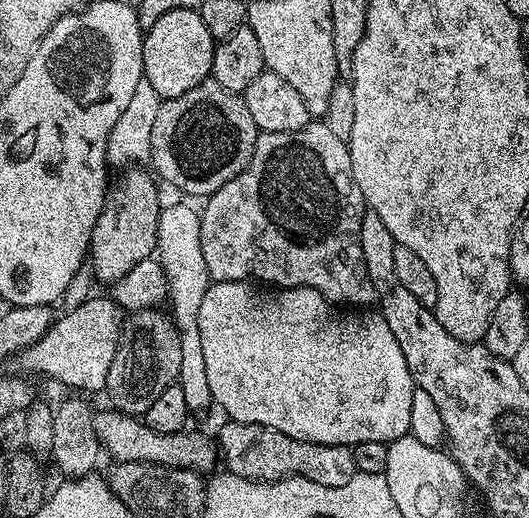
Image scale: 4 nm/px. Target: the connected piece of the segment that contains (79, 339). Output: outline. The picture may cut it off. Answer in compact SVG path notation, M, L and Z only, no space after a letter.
M94 294L82 305L63 311L61 315L36 343L18 353L17 371L31 377L47 376L58 384L79 388L82 392L101 393L106 387L108 366L112 366L112 358L116 358L116 350L122 343L124 309L109 295Z

